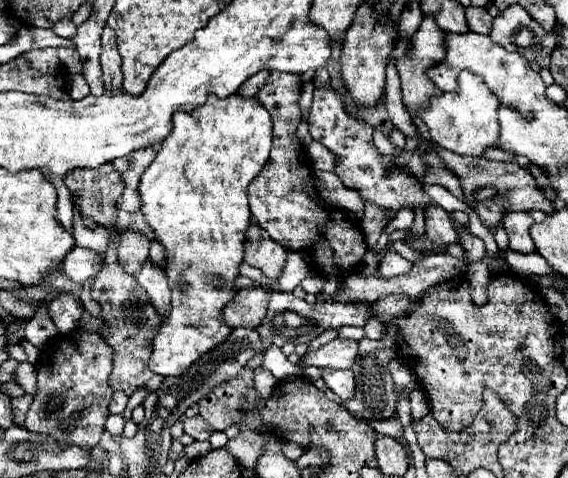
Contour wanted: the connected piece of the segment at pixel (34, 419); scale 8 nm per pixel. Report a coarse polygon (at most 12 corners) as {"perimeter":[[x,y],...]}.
{"perimeter":[[99,333],[57,337],[25,429],[97,447],[113,395]]}

